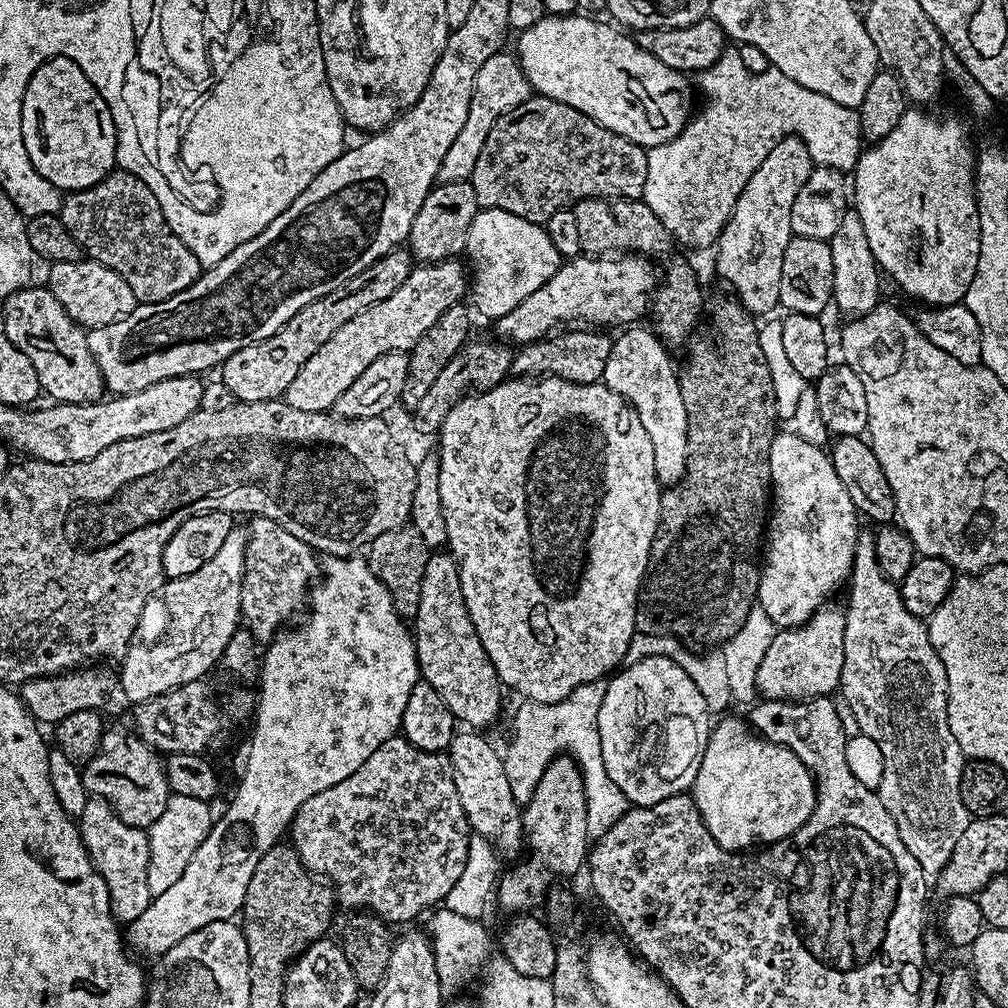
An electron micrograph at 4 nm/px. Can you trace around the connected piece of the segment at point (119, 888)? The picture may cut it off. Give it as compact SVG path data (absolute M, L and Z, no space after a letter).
M91 797L82 809L78 818L80 837L88 850L92 864L102 874L108 887L112 914L121 925L131 924L138 914L143 914L146 906L150 906L152 895L148 885L148 871L150 870L150 842L145 829L126 826L118 814L102 798Z

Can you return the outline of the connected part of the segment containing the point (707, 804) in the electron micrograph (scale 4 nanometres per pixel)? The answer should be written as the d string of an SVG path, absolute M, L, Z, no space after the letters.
M743 719L740 720L724 720L717 728L715 725L711 729L700 769L690 789L702 822L706 822L706 830L710 830L714 842L727 852L742 852L753 846L785 840L803 826L816 805L816 781L809 774L808 767L788 748L761 739L749 731Z

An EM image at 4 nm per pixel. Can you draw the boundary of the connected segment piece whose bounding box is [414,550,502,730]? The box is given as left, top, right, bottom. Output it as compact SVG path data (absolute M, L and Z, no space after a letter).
M436 550L426 562L426 574L422 574L422 598L418 602L418 610L414 617L414 639L416 641L416 661L420 664L420 674L424 681L446 702L450 714L456 717L461 725L472 730L488 730L500 716L500 692L502 685L496 676L496 668L490 662L482 642L478 638L478 630L474 630L474 622L470 622L470 614L466 610L466 598L462 598L462 582L458 574L456 559L447 551Z

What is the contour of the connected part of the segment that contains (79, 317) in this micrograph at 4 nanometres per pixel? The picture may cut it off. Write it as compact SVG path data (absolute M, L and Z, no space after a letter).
M87 258L78 262L62 262L49 267L47 287L62 302L66 314L85 330L101 328L126 318L136 309L134 290L114 270Z

